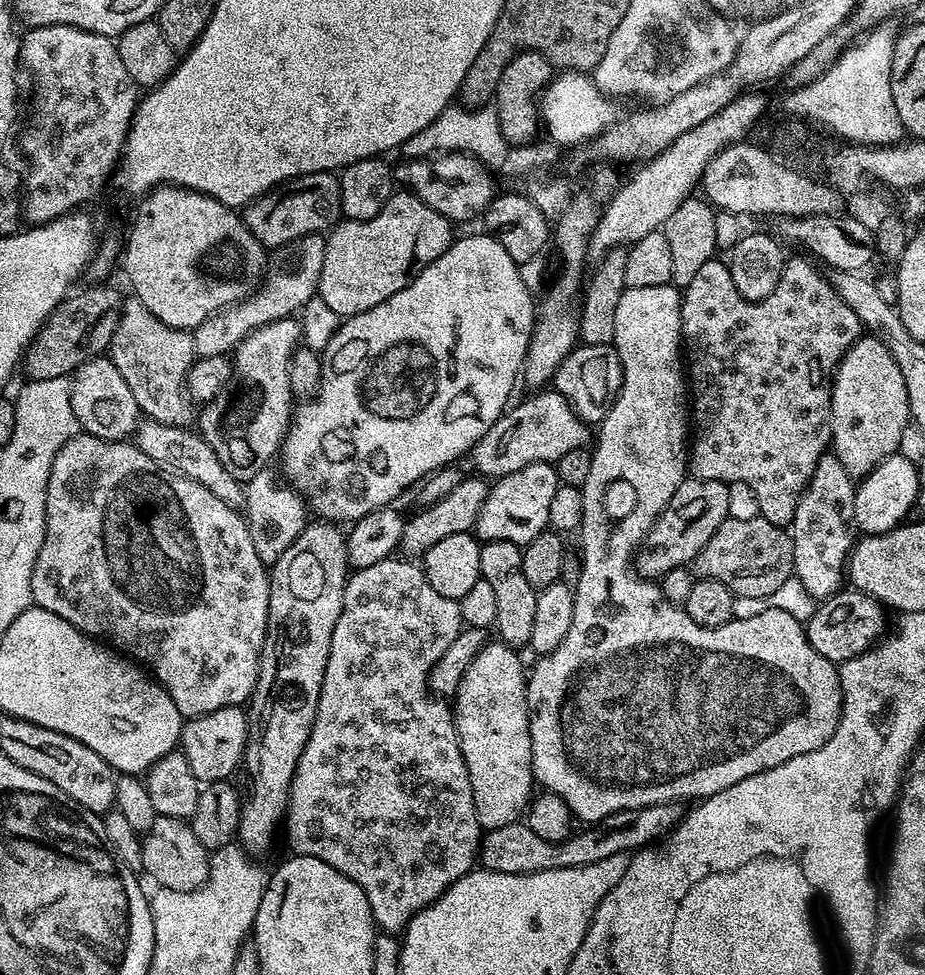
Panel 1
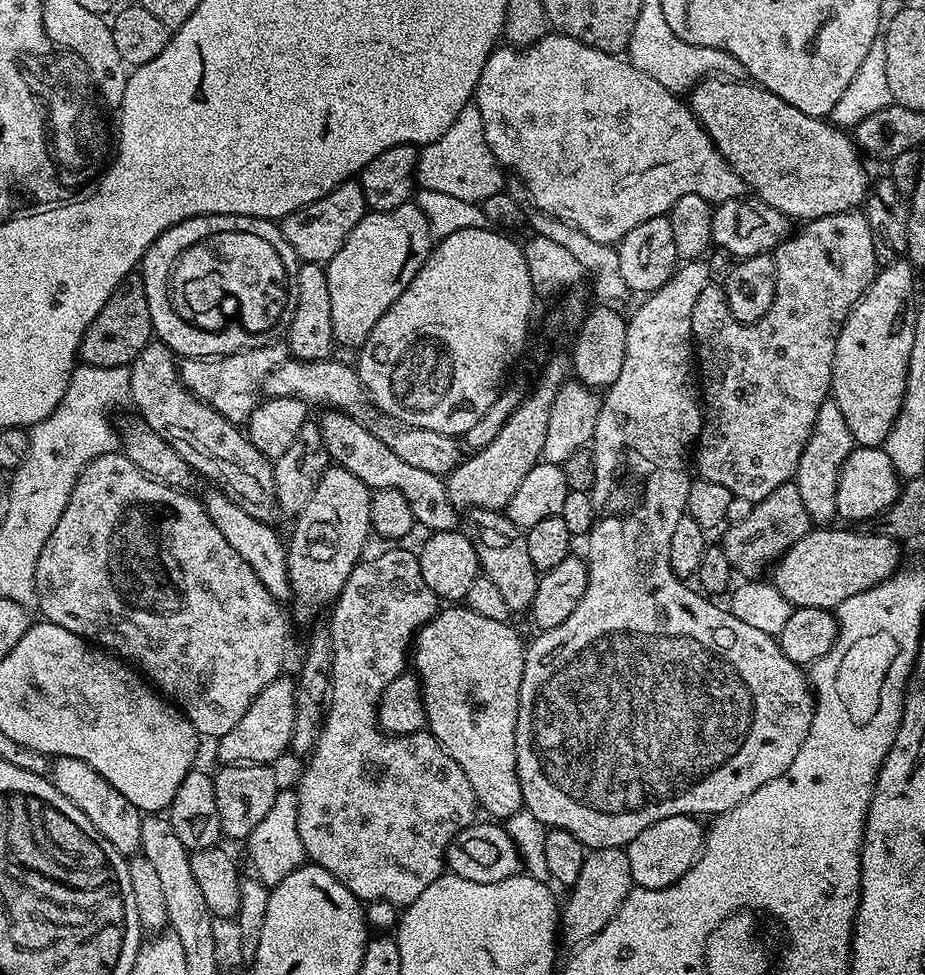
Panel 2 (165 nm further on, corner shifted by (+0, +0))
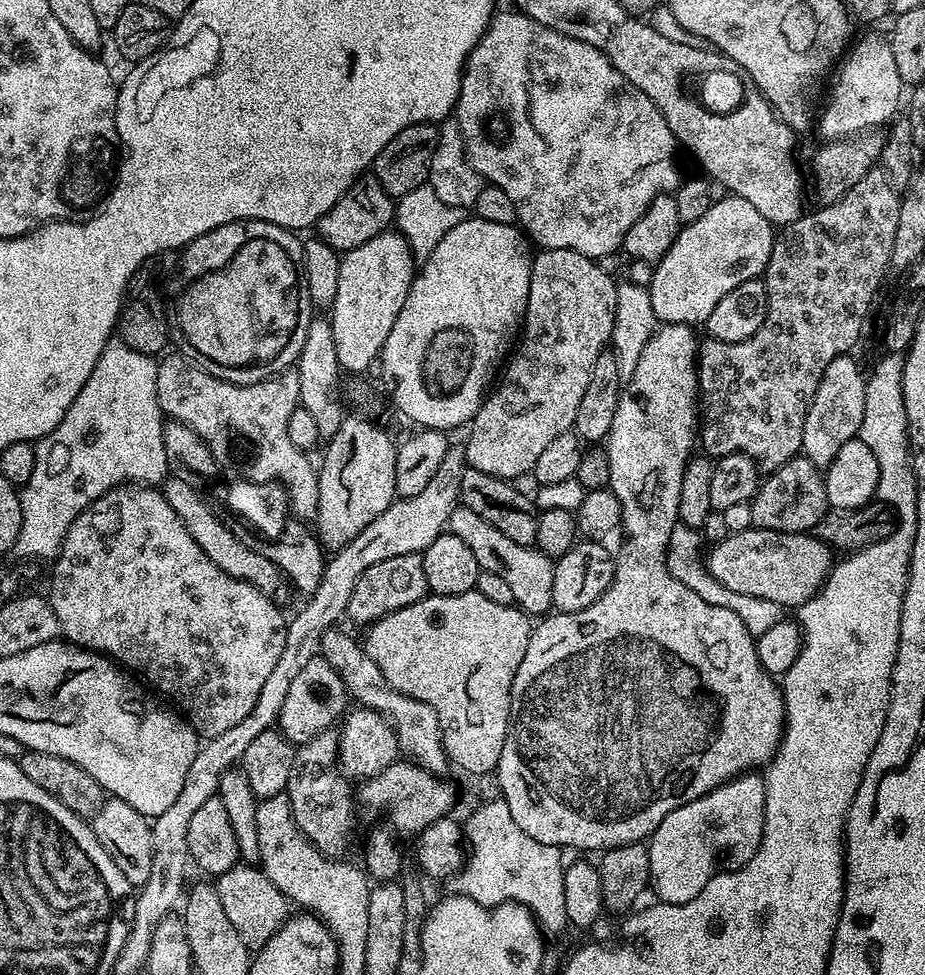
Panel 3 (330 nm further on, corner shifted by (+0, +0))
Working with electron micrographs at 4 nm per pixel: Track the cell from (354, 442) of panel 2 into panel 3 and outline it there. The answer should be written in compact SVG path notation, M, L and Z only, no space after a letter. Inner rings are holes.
M461 504L453 508L448 519L448 530L451 535L461 538L473 551L481 571L499 575L510 585L516 604L527 612L529 617L543 617L552 608L553 561L545 552L530 544L514 542L514 538L506 538L506 534L502 534L492 523Z

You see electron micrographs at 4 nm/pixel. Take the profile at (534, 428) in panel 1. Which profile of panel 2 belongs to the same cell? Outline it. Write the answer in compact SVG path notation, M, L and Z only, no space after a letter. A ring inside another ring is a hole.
M288 358L268 373L262 381L262 392L265 397L295 396L309 406L315 404L327 405L329 409L336 409L360 420L378 436L394 453L398 454L409 465L418 466L427 473L447 477L460 465L462 459L462 444L455 436L447 436L438 430L422 430L421 428L405 428L403 424L397 424L395 420L389 420L376 411L373 403L368 398L368 391L364 389L364 383L360 381L360 375L356 373L351 363L343 364L337 358L327 360L298 360Z

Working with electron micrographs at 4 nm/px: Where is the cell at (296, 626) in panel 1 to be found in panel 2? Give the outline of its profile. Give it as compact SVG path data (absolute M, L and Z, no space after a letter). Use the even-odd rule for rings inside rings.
M330 466L321 476L310 502L295 517L292 528L292 541L287 541L288 581L292 586L296 616L308 620L316 616L320 608L327 609L336 597L348 587L348 580L357 571L356 559L364 552L364 543L372 532L372 493L373 489L364 485L354 474L339 466Z

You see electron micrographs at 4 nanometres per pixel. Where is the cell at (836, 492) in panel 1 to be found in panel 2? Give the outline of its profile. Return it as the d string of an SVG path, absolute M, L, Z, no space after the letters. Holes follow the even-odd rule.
M824 400L814 422L814 430L806 442L806 450L802 450L802 458L798 458L798 470L794 477L802 502L806 502L806 514L812 516L813 525L828 526L837 519L838 478L853 447L852 431L850 426L846 426L846 418L842 418L842 410L838 410L835 400Z

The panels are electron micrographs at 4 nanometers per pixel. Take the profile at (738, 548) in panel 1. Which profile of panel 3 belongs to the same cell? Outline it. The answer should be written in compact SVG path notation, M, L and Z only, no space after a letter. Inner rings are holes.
M798 455L790 458L781 468L776 468L756 489L752 497L752 522L755 527L779 532L808 532L815 529L828 513L828 499L824 485L824 472L810 462L810 458Z

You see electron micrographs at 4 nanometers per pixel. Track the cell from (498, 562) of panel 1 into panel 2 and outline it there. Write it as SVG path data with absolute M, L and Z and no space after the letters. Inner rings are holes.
M476 508L469 511L467 516L469 524L466 535L474 546L476 557L480 559L482 575L490 578L490 582L494 582L494 586L502 593L509 613L527 613L534 602L540 576L534 562L530 562L530 549L526 546L525 533L509 522L503 511Z

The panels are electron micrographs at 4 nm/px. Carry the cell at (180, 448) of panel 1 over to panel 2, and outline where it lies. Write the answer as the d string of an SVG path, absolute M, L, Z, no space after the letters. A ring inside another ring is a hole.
M227 491L208 492L202 496L202 503L208 511L208 517L222 530L222 538L238 550L238 554L250 565L250 570L258 574L258 582L270 590L272 597L278 602L291 601L293 599L292 586L288 581L288 549L285 541L280 541L277 530L271 524L263 524L257 516L252 515L247 507L241 506Z

